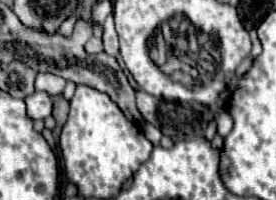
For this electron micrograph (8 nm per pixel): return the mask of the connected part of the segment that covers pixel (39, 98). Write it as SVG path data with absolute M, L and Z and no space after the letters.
M34 92L26 96L26 108L32 120L44 120L52 114L52 98L46 92Z

